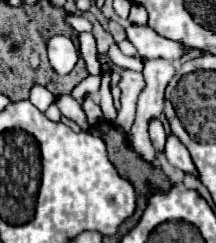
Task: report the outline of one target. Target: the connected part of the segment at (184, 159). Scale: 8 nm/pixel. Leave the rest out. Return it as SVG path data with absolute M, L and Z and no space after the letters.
M168 135L168 141L166 141L166 149L164 149L164 155L166 159L176 167L176 169L182 169L186 175L192 175L192 177L200 177L198 175L198 169L188 153L188 149L178 141L178 137L174 135Z

